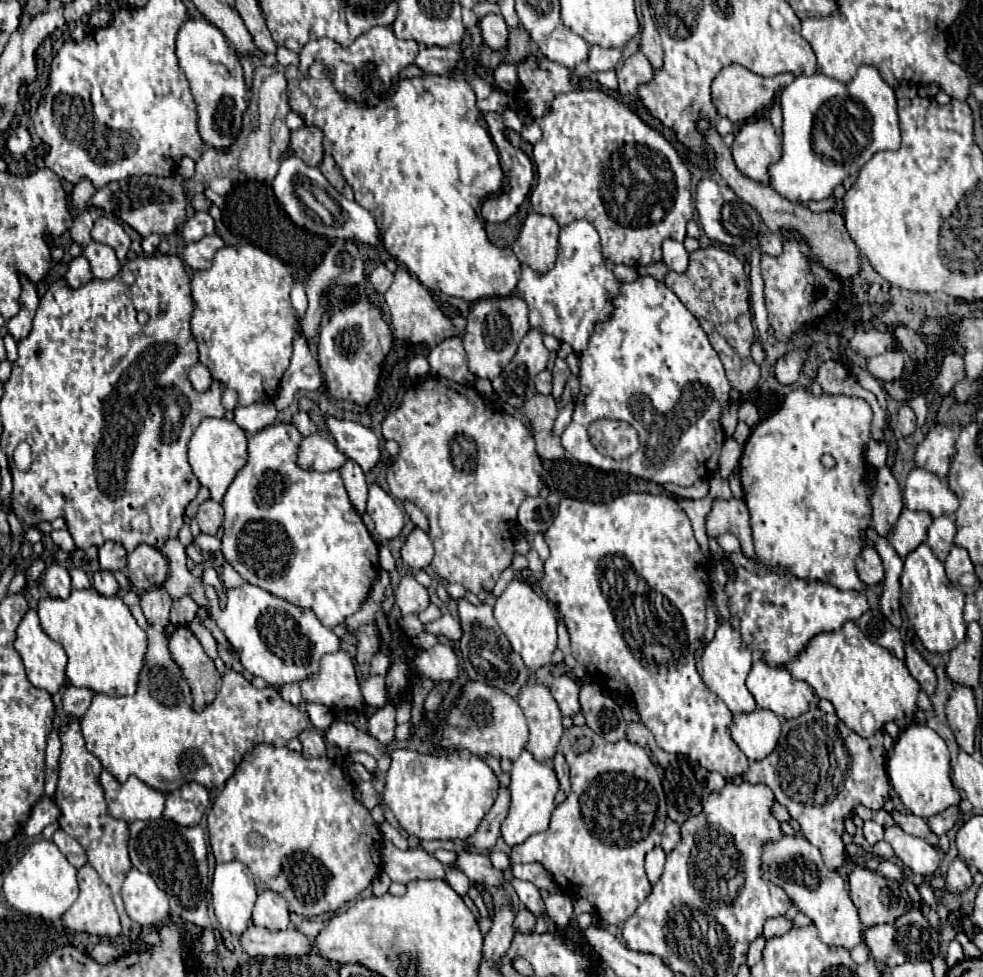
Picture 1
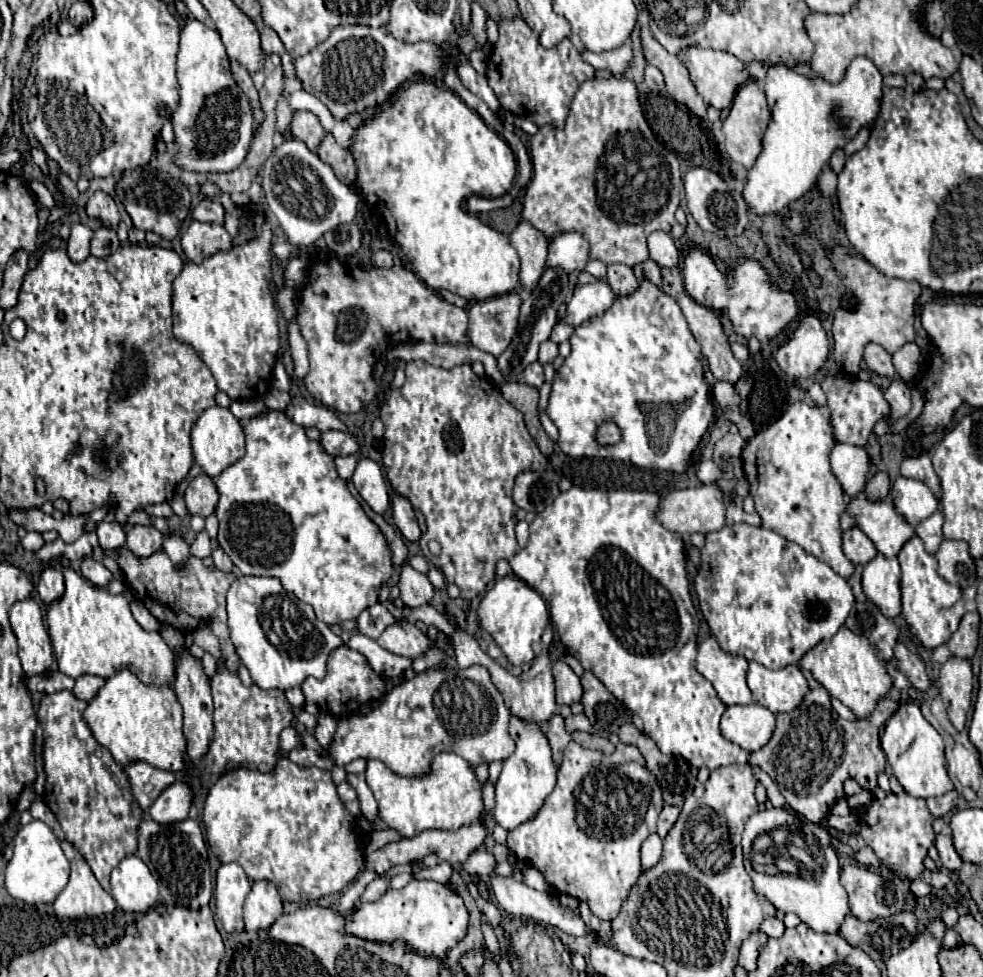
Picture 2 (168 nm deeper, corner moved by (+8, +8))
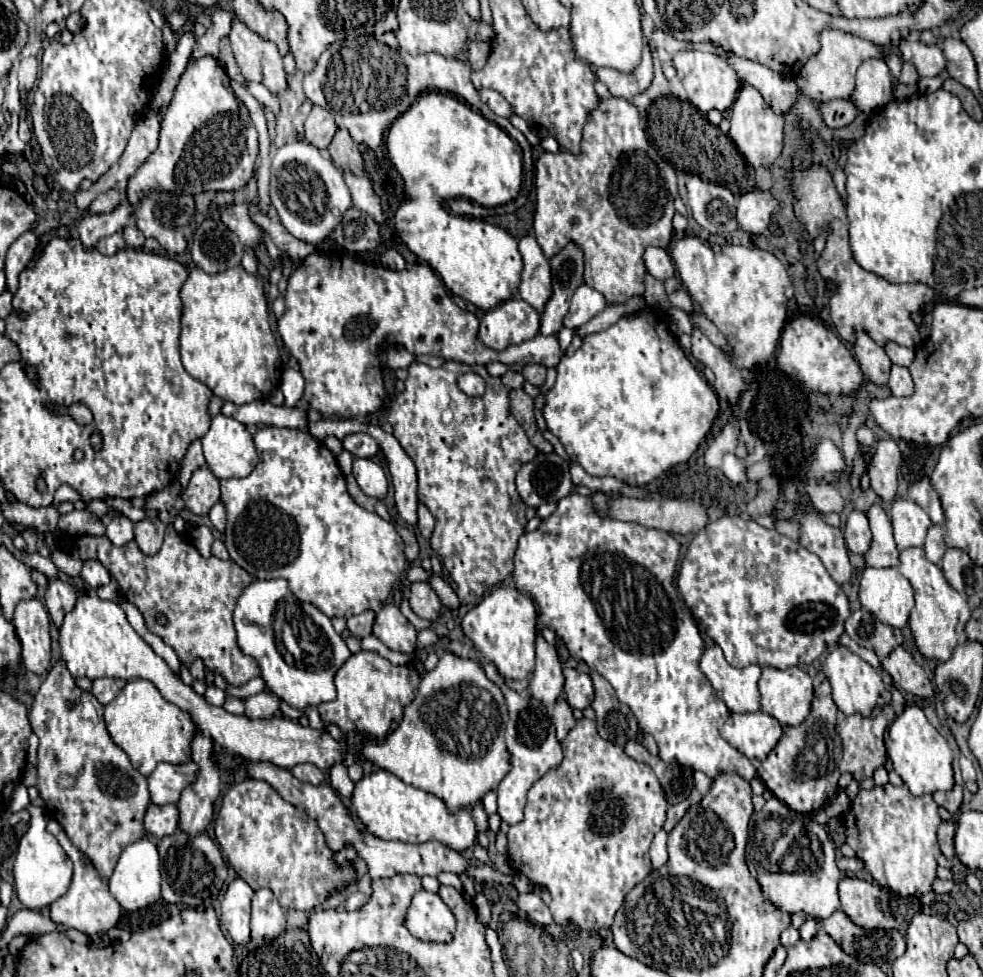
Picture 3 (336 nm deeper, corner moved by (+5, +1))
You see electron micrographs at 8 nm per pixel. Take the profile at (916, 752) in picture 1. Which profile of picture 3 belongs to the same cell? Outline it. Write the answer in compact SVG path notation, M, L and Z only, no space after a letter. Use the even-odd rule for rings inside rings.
M917 705L905 707L905 711L889 727L887 755L893 761L893 769L901 775L913 795L953 789L953 751Z

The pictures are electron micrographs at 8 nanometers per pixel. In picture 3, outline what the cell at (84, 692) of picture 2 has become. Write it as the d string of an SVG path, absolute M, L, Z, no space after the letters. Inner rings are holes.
M109 677L95 679L91 693L99 699L101 705L111 703L115 699L115 695L117 695L117 679L109 679Z

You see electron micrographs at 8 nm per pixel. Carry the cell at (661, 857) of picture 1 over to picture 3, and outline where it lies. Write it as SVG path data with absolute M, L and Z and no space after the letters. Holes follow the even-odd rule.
M659 831L655 835L655 839L653 839L653 843L651 843L651 853L649 853L651 863L653 863L655 869L659 869L659 867L663 867L667 863L667 847L665 847L665 843L667 843L667 833Z

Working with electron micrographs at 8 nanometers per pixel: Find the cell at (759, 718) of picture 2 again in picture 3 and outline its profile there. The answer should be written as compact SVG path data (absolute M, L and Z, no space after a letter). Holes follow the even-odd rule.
M733 713L721 727L721 737L737 747L745 757L763 761L777 741L781 739L781 725L771 715L757 713Z

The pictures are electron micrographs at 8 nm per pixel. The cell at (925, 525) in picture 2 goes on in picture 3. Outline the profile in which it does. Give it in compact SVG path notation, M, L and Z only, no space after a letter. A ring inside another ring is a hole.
M933 525L927 533L927 539L925 539L925 553L927 553L927 559L935 565L939 565L943 553L945 553L945 541L943 541L943 527L939 525Z

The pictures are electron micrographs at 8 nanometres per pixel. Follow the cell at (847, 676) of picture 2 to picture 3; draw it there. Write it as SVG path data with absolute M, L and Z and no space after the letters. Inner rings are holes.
M837 647L833 653L829 653L825 659L823 671L831 683L833 701L845 715L853 715L853 713L869 715L873 711L873 707L879 703L879 697L885 689L881 675L867 661L863 661L859 655L851 653L847 647Z

